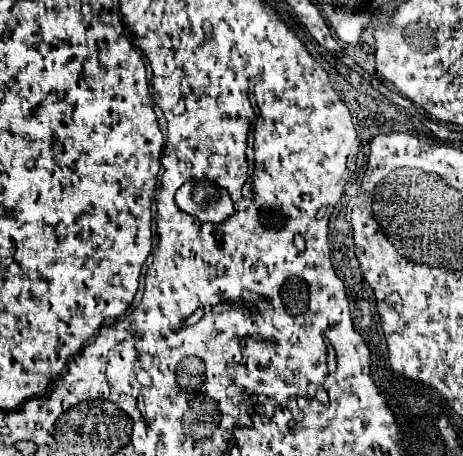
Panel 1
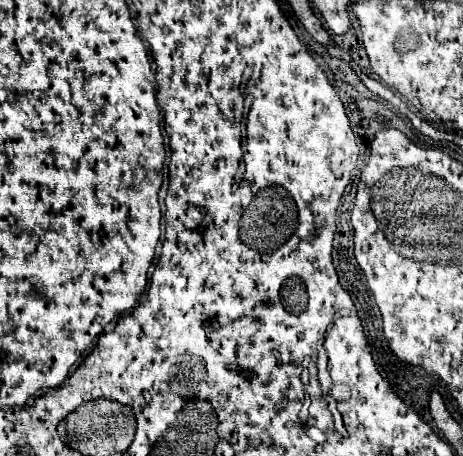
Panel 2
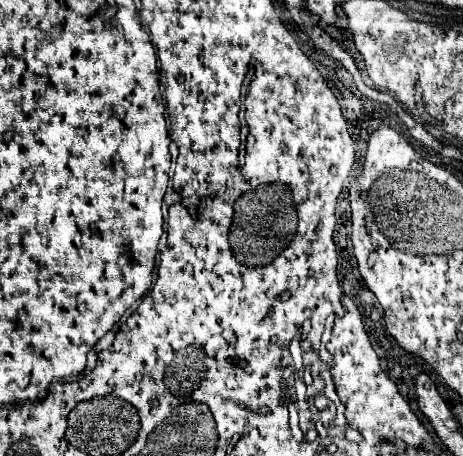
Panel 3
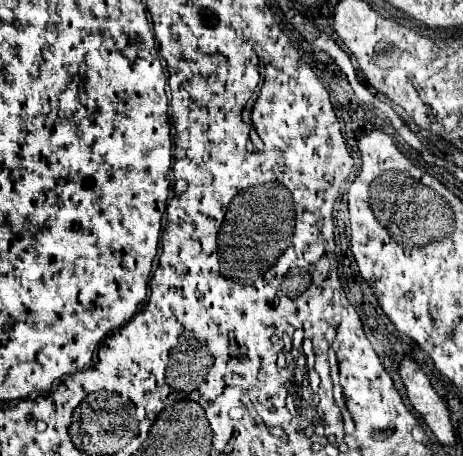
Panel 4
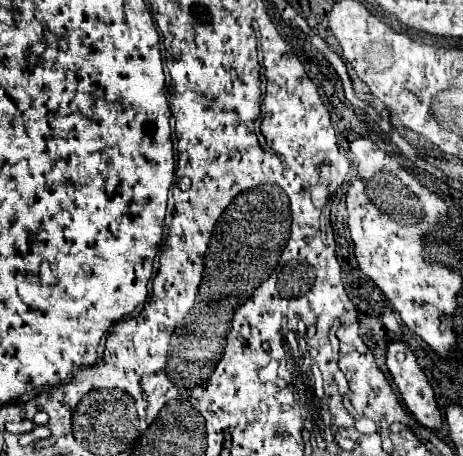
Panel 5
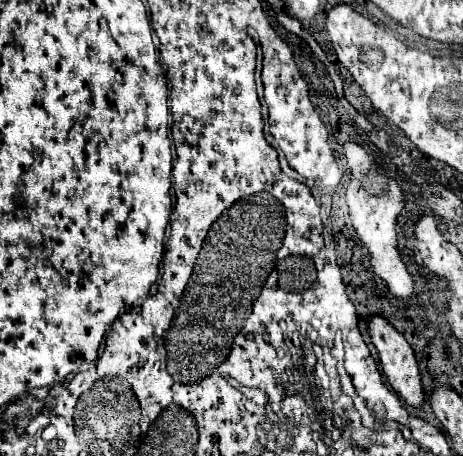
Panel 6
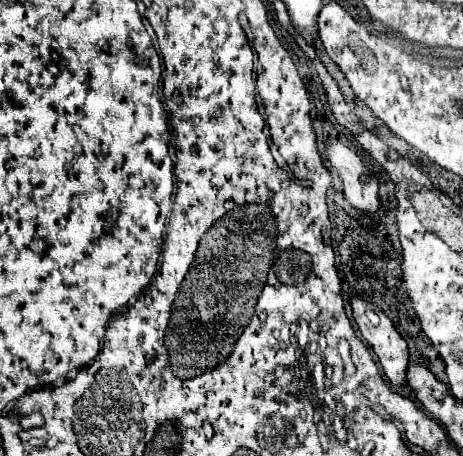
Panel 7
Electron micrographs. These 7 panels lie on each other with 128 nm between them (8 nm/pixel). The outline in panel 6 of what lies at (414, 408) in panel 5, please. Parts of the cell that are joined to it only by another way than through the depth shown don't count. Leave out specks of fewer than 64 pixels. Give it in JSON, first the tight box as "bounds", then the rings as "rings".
{"bounds":[368,316,426,410],"rings":[[[372,316],[370,318],[370,324],[368,324],[368,330],[370,330],[370,340],[372,344],[376,346],[378,354],[380,354],[380,362],[382,362],[382,370],[390,382],[390,386],[398,392],[398,396],[412,408],[420,410],[422,404],[424,404],[424,398],[426,398],[426,392],[424,392],[424,386],[422,386],[422,376],[420,376],[420,370],[418,370],[418,362],[416,362],[416,356],[414,356],[414,350],[412,346],[406,342],[406,338],[396,332],[394,326],[388,324],[388,320],[384,320],[382,316]]]}

